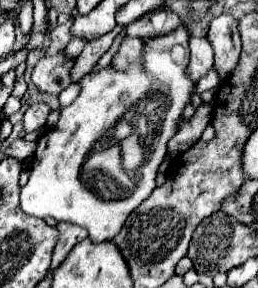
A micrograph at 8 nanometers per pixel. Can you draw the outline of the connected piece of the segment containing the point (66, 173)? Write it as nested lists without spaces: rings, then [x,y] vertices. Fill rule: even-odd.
[[[184,25],[172,31],[170,35],[144,39],[144,53],[142,53],[144,65],[132,65],[128,67],[128,71],[116,71],[112,67],[106,67],[94,75],[82,77],[80,81],[82,91],[78,99],[72,105],[60,109],[60,121],[56,123],[56,127],[44,133],[38,141],[30,179],[22,187],[22,211],[26,215],[38,219],[52,217],[56,221],[66,221],[84,227],[92,243],[102,243],[106,239],[112,239],[120,231],[128,215],[154,191],[156,169],[166,155],[166,143],[174,135],[178,119],[182,117],[182,109],[190,101],[190,95],[194,91],[194,83],[184,73],[190,55],[188,37],[190,37],[190,29]],[[146,99],[150,99],[148,107],[154,107],[158,115],[154,123],[154,131],[156,131],[154,155],[148,161],[144,161],[144,165],[140,167],[140,175],[136,179],[136,191],[120,189],[120,195],[114,195],[116,199],[100,197],[100,195],[110,195],[110,191],[84,191],[80,173],[92,147],[108,133],[108,129],[118,125],[118,121],[124,117],[128,109],[132,109],[134,105]]]

